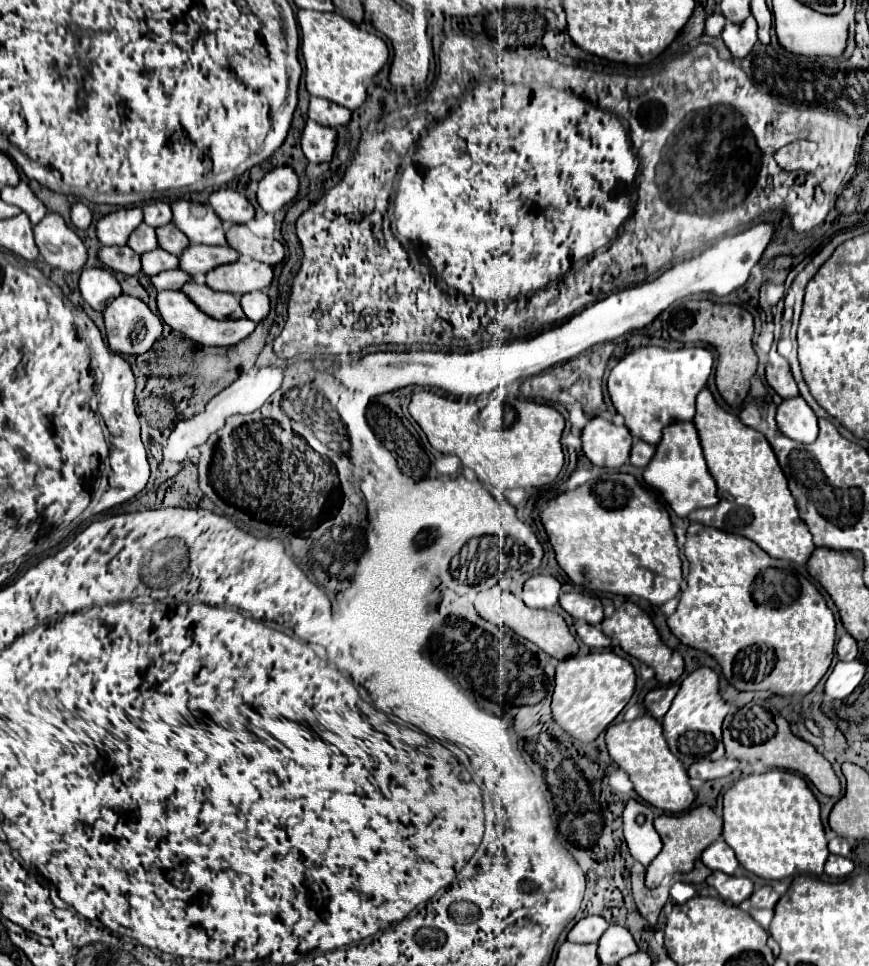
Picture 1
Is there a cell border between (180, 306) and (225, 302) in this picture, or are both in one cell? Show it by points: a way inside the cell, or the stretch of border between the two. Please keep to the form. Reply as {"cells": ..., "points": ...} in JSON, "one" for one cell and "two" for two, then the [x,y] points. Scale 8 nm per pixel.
{"cells":"two","points":[[181,290],[187,295],[189,300],[196,304],[196,307],[199,307],[206,315],[210,315],[214,319],[240,320],[245,318]]}

